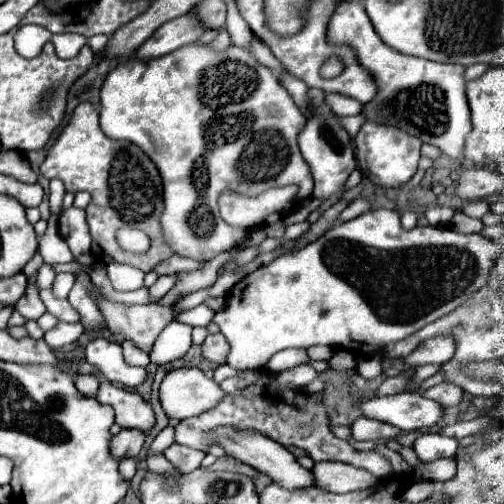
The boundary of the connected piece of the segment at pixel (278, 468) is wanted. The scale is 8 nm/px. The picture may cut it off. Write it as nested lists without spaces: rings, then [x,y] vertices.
[[[220,428],[220,432],[216,432],[216,444],[222,446],[228,456],[234,456],[238,458],[240,462],[244,464],[250,464],[252,468],[260,470],[262,474],[270,476],[272,482],[276,482],[278,486],[286,488],[286,490],[300,490],[300,488],[310,488],[310,486],[316,486],[314,482],[314,474],[306,468],[302,468],[294,454],[288,452],[282,444],[276,444],[274,440],[268,440],[266,436],[260,436],[258,432],[232,432],[230,428]]]

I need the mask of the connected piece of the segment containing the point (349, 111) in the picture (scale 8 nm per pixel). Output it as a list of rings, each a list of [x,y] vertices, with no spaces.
[[[327,93],[325,100],[338,116],[356,116],[356,114],[362,112],[362,104],[352,100],[352,98],[346,98],[346,96],[336,96],[336,94]]]

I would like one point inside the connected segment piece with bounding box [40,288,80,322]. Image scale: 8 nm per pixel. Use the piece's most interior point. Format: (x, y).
(61, 309)

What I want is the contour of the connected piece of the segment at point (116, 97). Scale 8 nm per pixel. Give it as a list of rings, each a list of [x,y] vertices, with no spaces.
[[[190,44],[176,52],[158,56],[156,60],[144,62],[130,58],[110,70],[100,88],[100,128],[114,140],[134,142],[160,168],[166,204],[160,220],[164,236],[178,256],[194,260],[210,260],[236,246],[244,238],[240,228],[248,230],[280,220],[290,210],[298,190],[302,198],[312,194],[312,174],[308,172],[308,164],[304,164],[296,144],[296,136],[304,126],[304,120],[304,114],[274,72],[262,66],[248,50],[234,44],[224,52],[216,52],[208,44]]]

